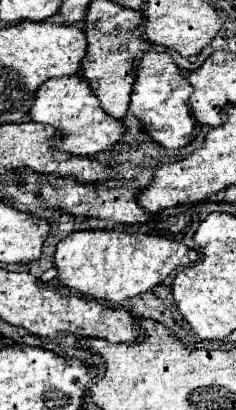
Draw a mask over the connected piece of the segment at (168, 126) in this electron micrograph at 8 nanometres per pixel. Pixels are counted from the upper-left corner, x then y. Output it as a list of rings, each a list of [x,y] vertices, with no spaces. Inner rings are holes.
[[[151,50],[137,64],[135,88],[131,94],[129,110],[141,120],[143,128],[157,144],[161,144],[163,148],[183,148],[195,140],[193,132],[197,132],[197,122],[189,108],[191,94],[193,94],[193,86],[181,74],[171,54]]]

